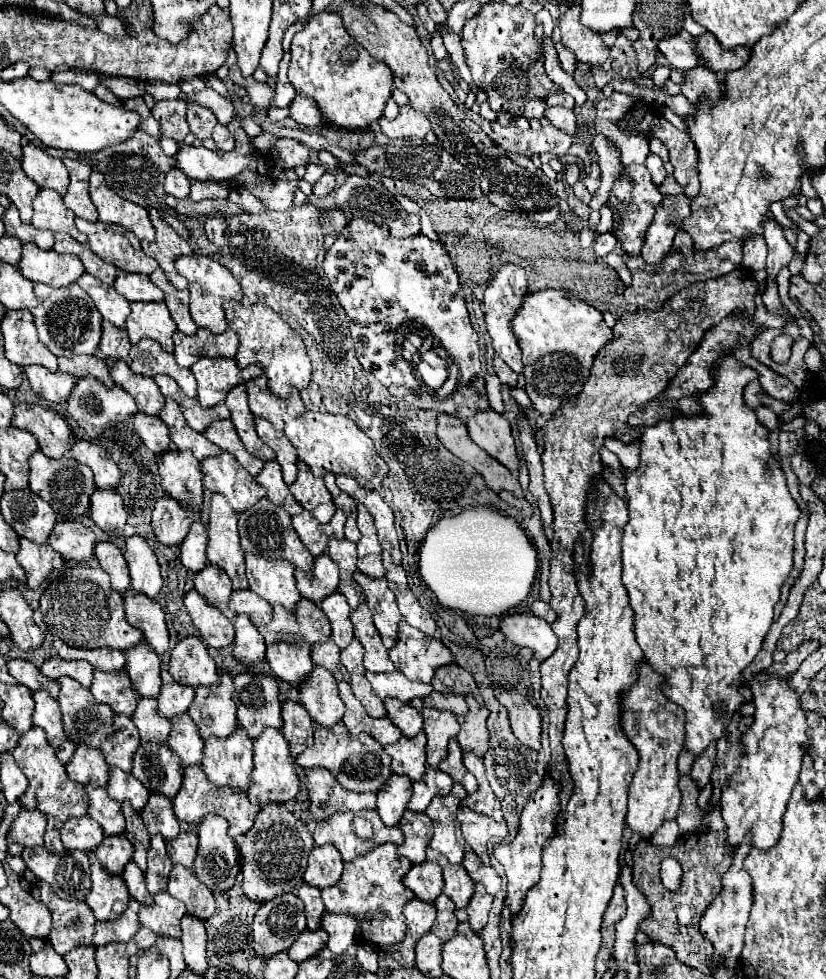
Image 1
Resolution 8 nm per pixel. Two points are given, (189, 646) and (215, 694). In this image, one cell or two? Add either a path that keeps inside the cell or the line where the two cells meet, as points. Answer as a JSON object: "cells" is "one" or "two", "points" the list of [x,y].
{"cells":"two","points":[[195,688],[198,688],[199,686],[210,686],[217,684],[217,682],[219,682],[218,669]]}

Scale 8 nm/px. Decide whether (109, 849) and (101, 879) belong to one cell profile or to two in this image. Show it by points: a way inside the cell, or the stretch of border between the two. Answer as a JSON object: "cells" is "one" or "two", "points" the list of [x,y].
{"cells":"two","points":[[95,851],[96,857],[100,860],[100,863],[102,863],[102,865],[104,865],[104,867],[108,870],[108,873],[121,875]]}

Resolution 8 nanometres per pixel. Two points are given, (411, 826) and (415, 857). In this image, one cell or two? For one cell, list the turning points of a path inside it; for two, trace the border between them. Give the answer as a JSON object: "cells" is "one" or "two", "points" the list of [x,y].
{"cells":"one","points":[[414,841]]}

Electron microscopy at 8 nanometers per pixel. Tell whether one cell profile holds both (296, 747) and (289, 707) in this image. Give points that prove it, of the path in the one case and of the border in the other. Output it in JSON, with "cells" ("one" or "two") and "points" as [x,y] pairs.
{"cells":"one","points":[[292,738]]}

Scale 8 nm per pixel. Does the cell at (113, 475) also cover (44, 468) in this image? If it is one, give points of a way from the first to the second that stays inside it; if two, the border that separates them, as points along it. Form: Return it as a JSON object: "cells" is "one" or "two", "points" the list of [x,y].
{"cells":"two","points":[[69,454],[76,461],[88,466],[92,470],[96,487]]}

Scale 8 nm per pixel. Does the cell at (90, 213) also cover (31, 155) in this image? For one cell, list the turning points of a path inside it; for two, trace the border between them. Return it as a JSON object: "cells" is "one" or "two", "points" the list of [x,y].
{"cells":"two","points":[[62,158],[62,161],[64,162],[66,169],[68,169],[69,171],[70,178],[70,184],[67,193],[63,196]]}

